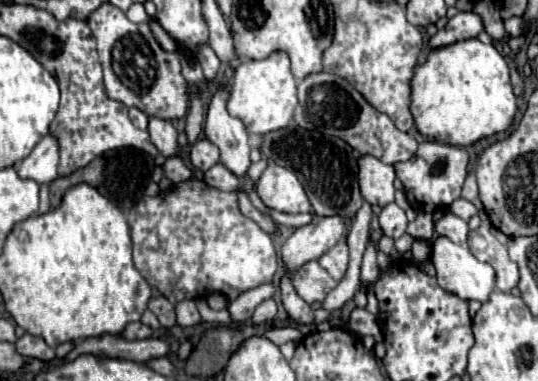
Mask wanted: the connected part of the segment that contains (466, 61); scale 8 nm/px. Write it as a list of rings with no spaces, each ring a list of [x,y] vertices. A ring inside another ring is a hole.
[[[469,38],[433,48],[425,54],[411,78],[409,108],[419,134],[451,146],[471,146],[481,138],[511,128],[517,112],[517,98],[511,88],[505,58],[493,44]]]

